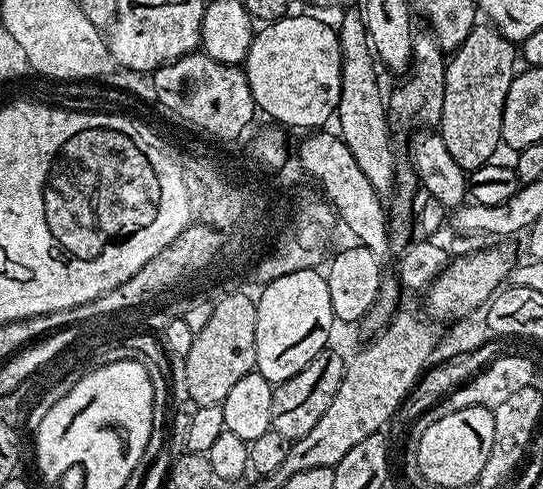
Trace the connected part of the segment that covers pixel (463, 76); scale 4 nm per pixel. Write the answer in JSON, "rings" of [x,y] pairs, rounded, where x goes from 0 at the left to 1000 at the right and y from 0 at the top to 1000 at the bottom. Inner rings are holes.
{"rings":[[[877,45],[875,57],[856,76],[849,94],[823,121],[820,149],[820,215],[812,223],[812,247],[805,274],[820,288],[820,305],[842,337],[856,354],[877,350],[913,323],[912,307],[921,307],[926,282],[923,280],[923,239],[930,231],[930,198],[937,190],[937,174],[952,151],[952,96],[941,82],[932,80],[904,53],[902,45]]]}

